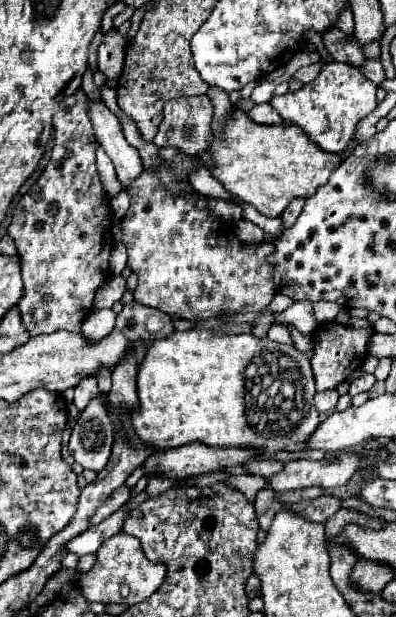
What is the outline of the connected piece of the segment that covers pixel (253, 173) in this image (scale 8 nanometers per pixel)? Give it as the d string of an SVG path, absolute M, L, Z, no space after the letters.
M237 107L231 109L221 133L213 133L205 155L213 161L209 173L225 191L235 199L253 205L265 217L279 217L291 199L313 195L317 187L329 181L331 173L341 163L339 155L319 151L299 127L259 125Z

